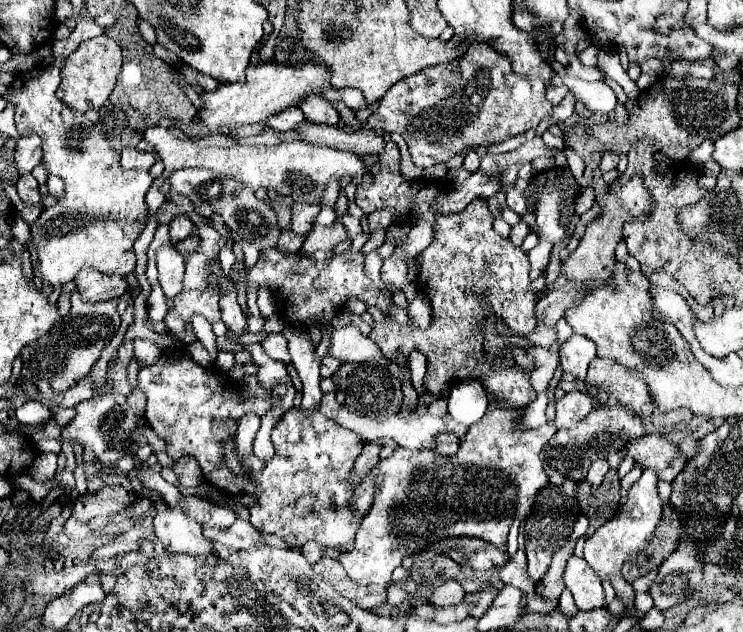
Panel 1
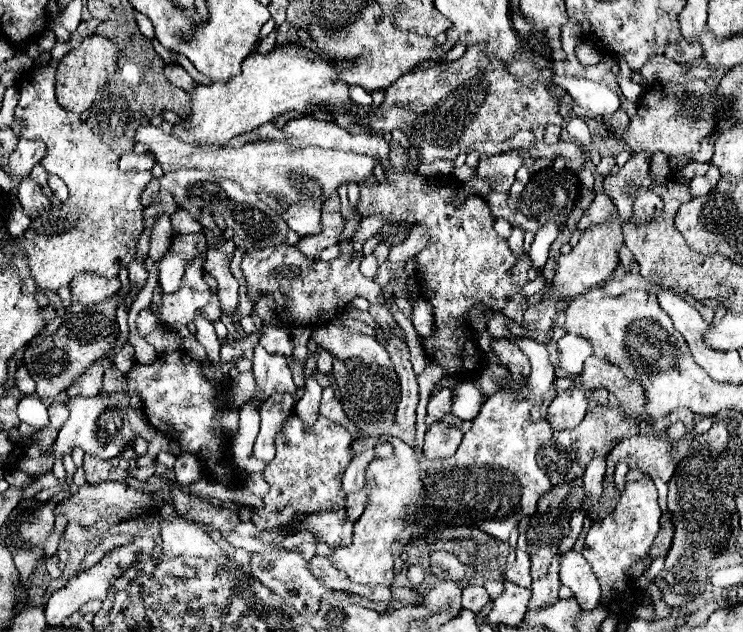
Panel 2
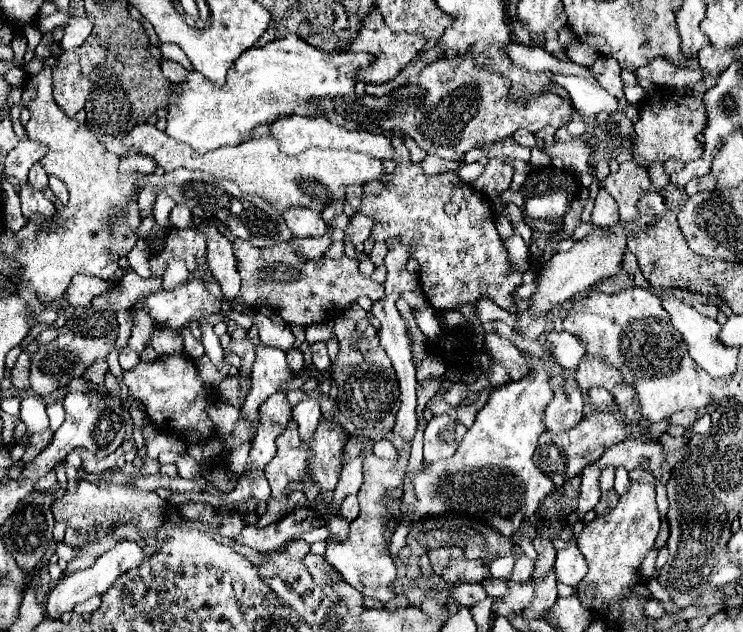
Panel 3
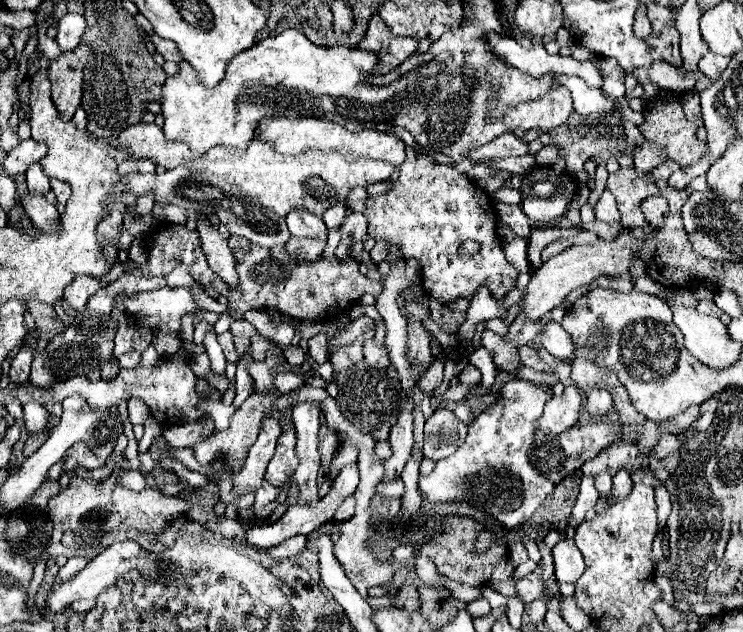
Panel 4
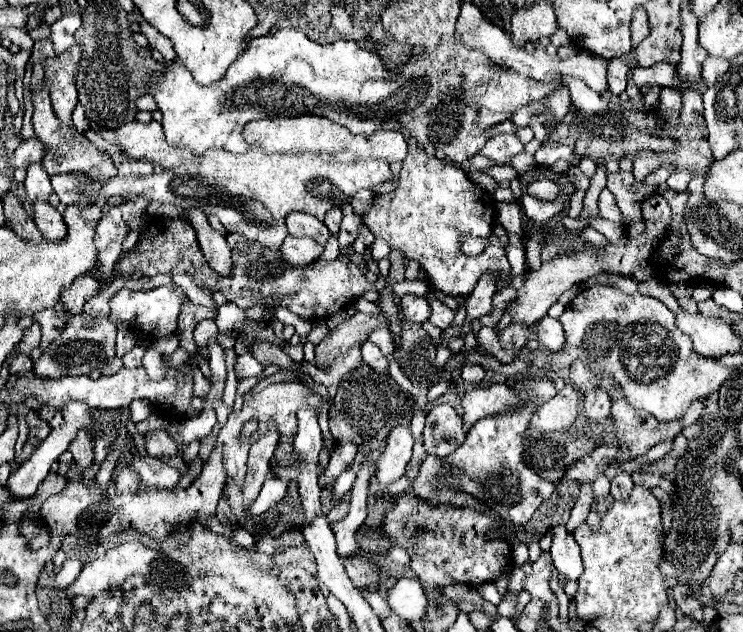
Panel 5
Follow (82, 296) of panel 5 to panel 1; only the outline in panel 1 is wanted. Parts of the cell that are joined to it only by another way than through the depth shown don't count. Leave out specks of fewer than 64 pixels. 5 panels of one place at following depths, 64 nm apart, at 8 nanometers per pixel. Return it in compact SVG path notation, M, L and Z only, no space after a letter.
M82 270L74 282L76 292L80 292L86 302L110 300L124 294L128 288L128 282L124 278L110 278L108 274L98 274L96 270Z

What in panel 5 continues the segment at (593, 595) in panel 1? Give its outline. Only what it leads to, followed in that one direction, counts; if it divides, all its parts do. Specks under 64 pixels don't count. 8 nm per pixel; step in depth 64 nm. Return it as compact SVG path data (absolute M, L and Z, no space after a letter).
M550 526L552 534L552 560L560 574L568 580L578 580L582 574L582 560L580 560L580 546L574 540L574 534L566 530L566 526Z

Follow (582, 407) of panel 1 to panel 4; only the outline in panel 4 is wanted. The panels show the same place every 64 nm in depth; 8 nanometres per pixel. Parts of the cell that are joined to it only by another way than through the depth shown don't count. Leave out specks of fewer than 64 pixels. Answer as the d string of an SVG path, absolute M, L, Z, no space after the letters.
M566 386L560 396L552 396L542 416L536 422L536 428L550 434L560 434L578 422L578 412L582 404L582 394L576 386Z

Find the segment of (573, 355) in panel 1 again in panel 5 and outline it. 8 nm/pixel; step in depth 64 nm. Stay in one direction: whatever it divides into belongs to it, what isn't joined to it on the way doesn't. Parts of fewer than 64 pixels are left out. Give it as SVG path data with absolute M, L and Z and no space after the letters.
M544 316L542 320L538 320L536 324L536 334L538 340L550 350L550 352L558 352L564 346L564 330L562 324L556 318Z

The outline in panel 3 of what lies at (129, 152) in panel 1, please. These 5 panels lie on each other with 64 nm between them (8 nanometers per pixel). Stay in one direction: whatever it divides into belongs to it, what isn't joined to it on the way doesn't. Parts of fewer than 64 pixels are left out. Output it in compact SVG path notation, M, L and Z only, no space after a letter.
M134 154L134 156L124 156L120 160L122 174L152 174L154 170L156 170L156 162L150 156Z

